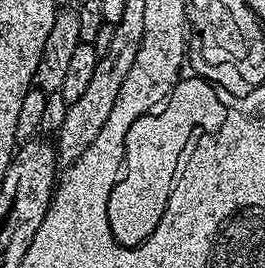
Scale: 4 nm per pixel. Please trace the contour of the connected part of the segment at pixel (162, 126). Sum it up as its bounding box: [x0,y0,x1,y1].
[119,77,227,230]

